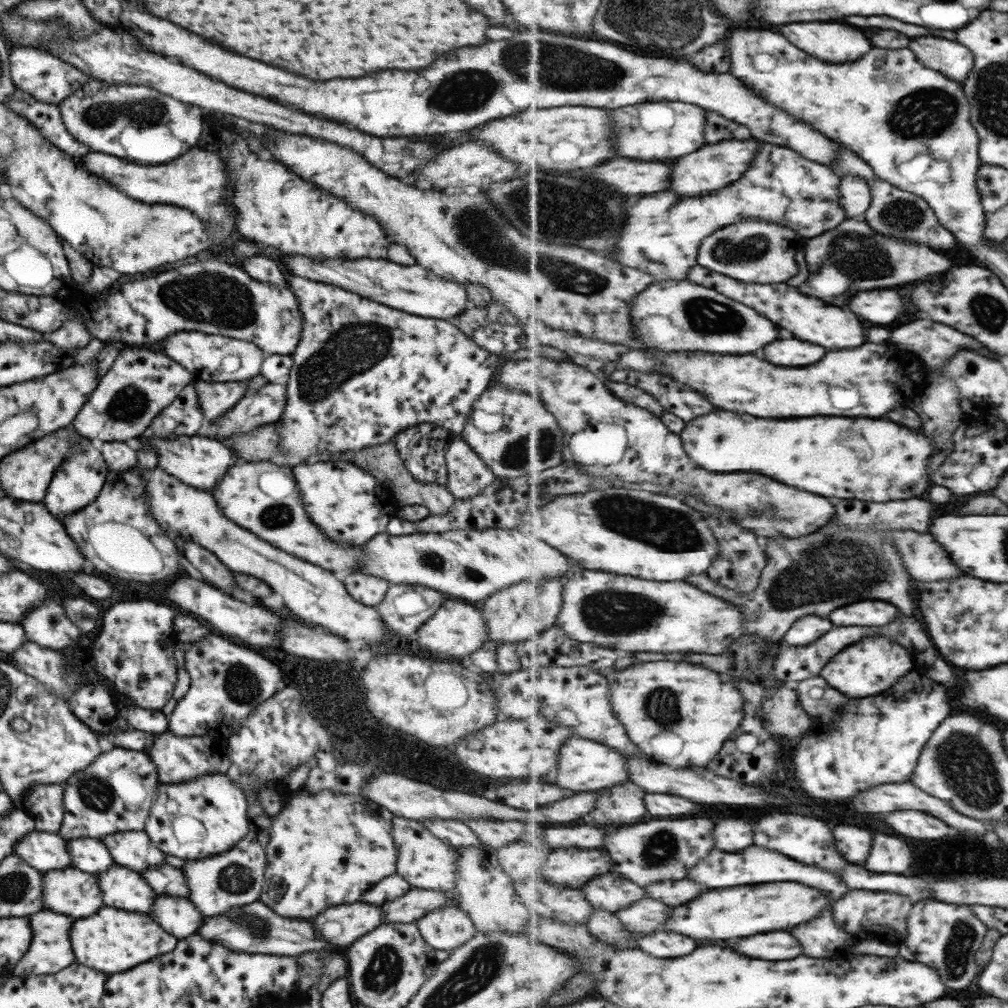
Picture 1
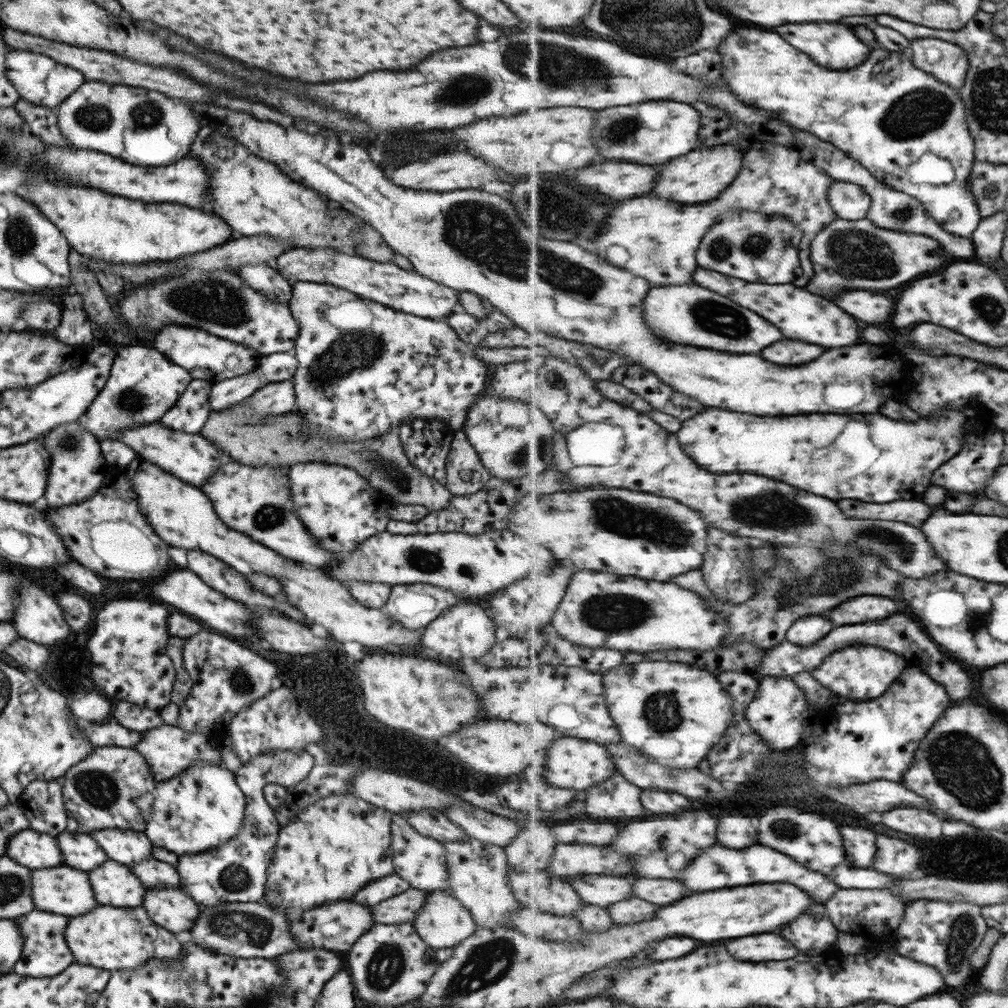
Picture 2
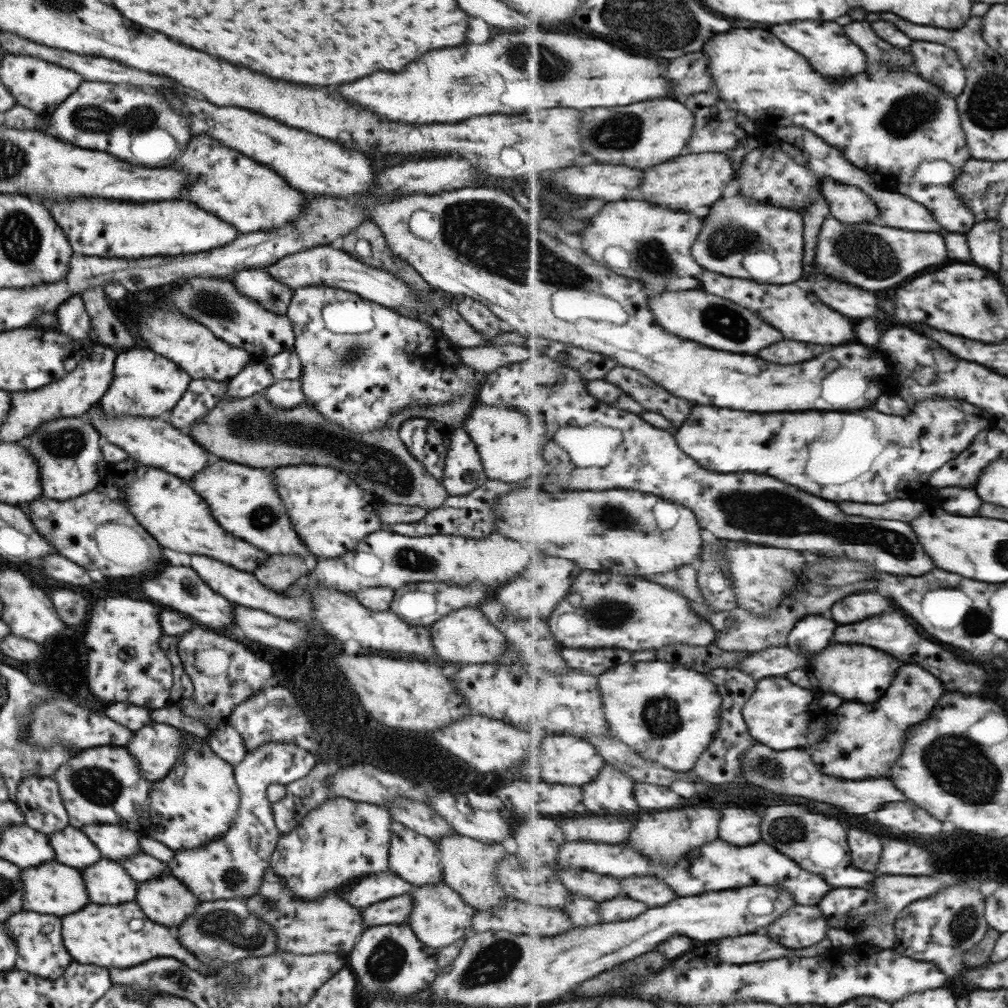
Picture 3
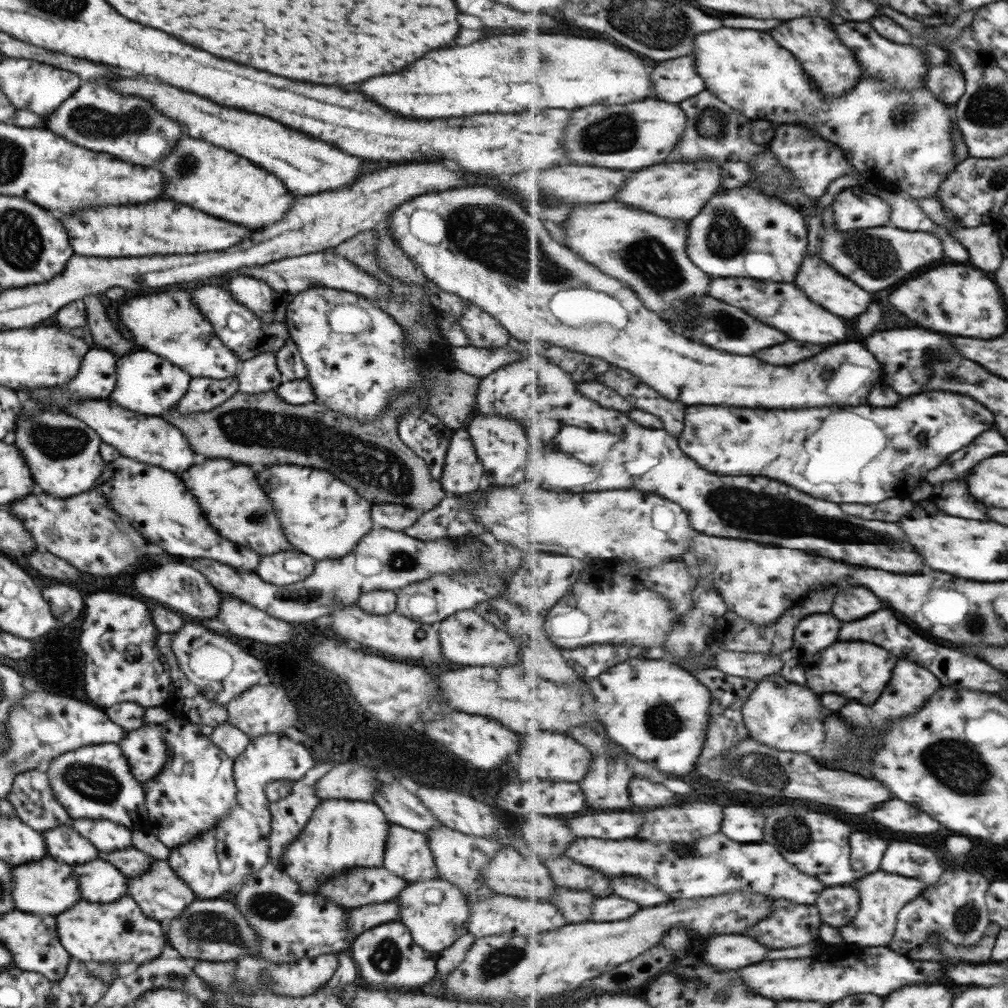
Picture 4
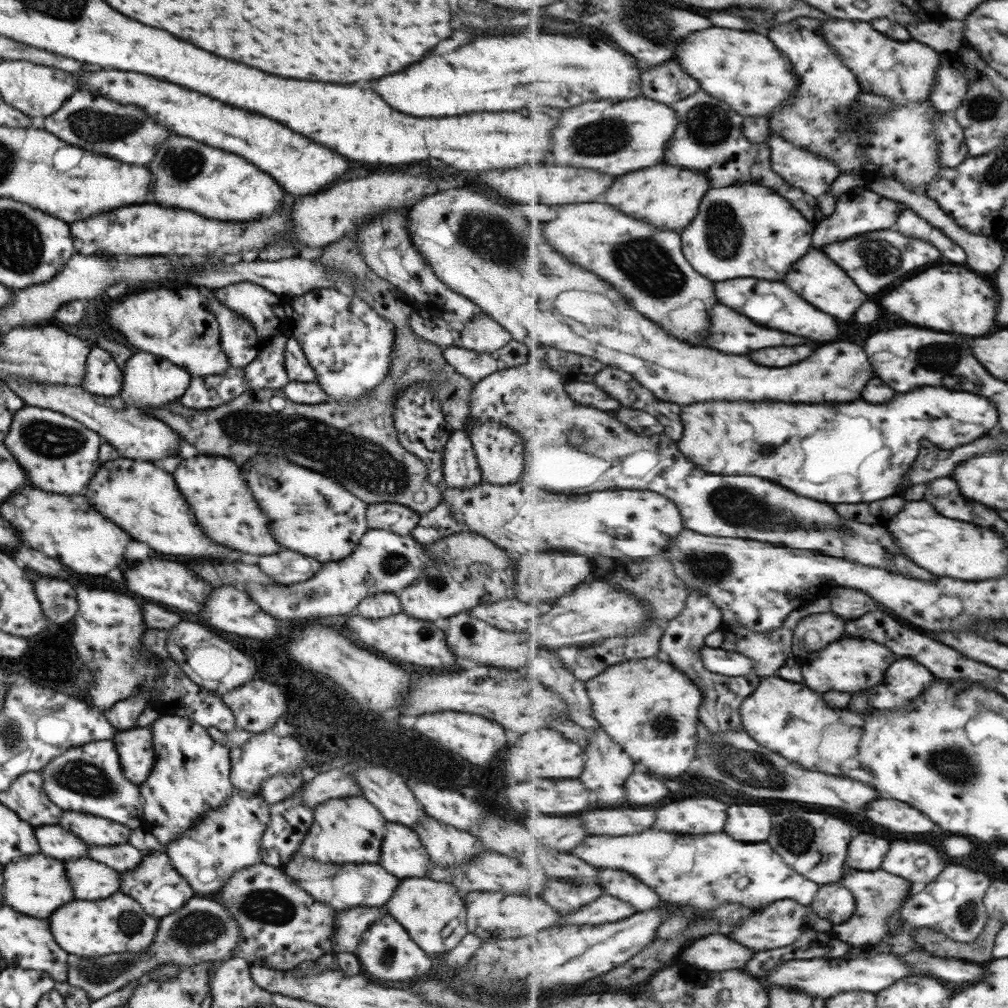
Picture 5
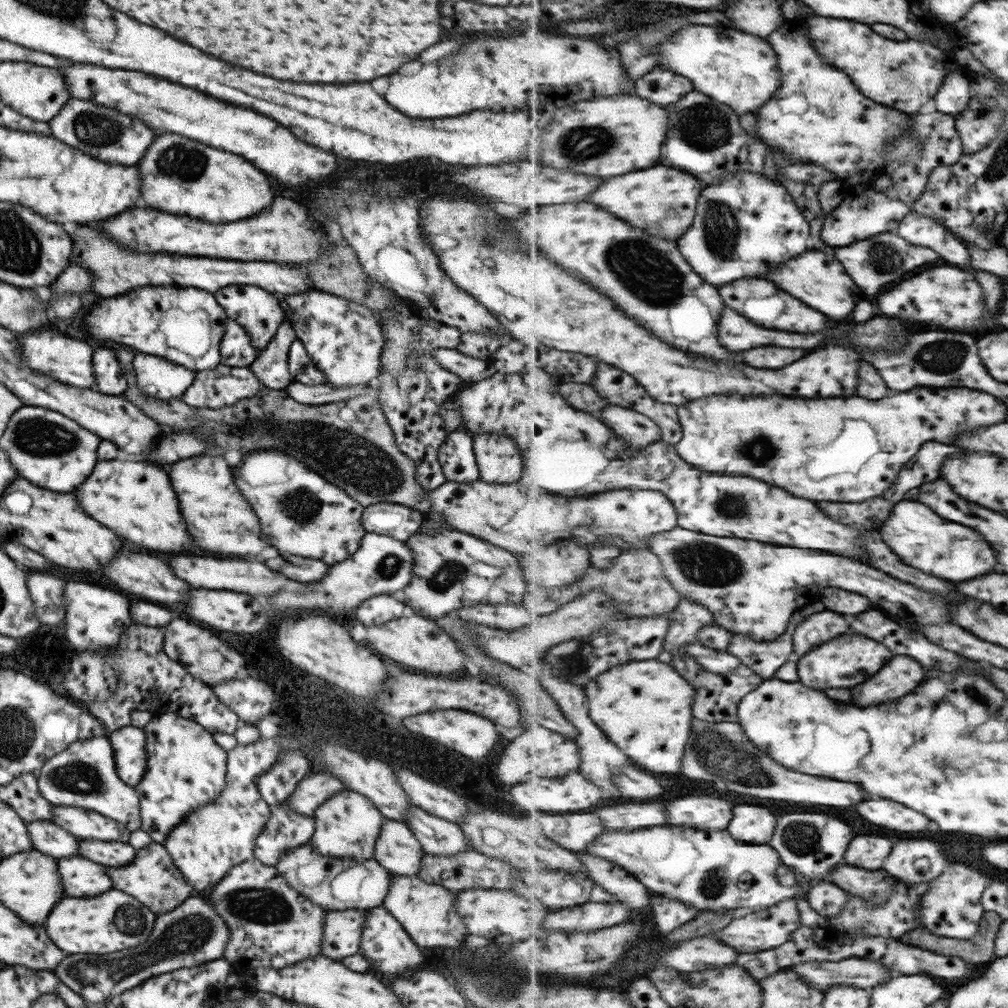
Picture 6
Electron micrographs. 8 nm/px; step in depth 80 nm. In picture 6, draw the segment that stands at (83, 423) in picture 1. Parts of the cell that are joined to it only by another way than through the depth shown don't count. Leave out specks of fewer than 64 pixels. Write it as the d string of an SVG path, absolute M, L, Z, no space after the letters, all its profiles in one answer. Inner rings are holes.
M147 353L135 355L132 365L136 387L143 394L159 400L179 398L192 383L195 373L188 368Z

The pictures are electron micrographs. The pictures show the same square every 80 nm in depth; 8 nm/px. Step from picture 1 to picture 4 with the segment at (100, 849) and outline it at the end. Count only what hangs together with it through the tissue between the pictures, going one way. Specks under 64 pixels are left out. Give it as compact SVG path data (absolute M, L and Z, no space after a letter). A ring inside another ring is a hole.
M59 825L42 831L40 835L47 857L64 862L69 866L83 864L96 858L98 850L70 826Z

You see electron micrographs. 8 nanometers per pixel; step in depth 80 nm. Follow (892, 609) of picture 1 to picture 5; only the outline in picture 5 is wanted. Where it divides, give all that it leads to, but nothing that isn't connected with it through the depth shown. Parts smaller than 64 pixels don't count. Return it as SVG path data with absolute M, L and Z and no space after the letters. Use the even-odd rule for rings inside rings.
M851 588L833 590L831 611L839 614L841 618L861 618L863 614L879 610L879 608L881 606L871 596L867 596L865 592L851 590Z

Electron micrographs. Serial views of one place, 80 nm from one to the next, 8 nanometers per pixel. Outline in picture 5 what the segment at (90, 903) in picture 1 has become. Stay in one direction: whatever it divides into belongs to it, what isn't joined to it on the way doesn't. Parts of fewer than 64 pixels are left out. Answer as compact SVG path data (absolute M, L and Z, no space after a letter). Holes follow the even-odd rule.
M39 852L9 861L2 865L3 904L14 911L33 918L47 918L57 907L73 900L69 881L65 880L63 861L45 856Z

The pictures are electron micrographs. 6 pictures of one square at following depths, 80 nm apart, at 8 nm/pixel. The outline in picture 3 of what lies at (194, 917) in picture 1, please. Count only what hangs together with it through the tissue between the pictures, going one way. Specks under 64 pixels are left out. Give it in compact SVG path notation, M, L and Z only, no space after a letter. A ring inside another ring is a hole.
M169 873L136 884L134 901L145 916L172 931L191 915L198 900Z

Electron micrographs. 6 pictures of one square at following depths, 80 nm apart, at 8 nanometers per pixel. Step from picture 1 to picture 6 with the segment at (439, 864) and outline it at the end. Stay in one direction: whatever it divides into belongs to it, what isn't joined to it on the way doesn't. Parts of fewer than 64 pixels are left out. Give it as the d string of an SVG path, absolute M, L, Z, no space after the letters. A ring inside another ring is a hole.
M384 819L374 842L372 858L390 875L414 875L420 867L422 848L401 821Z

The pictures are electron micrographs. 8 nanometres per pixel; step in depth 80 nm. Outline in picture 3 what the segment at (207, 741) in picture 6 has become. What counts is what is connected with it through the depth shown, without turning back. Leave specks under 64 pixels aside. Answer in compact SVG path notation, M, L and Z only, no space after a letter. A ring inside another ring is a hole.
M189 742L179 764L163 778L150 782L150 825L143 832L172 851L200 847L228 830L239 810L238 786L232 766L212 752L208 744Z

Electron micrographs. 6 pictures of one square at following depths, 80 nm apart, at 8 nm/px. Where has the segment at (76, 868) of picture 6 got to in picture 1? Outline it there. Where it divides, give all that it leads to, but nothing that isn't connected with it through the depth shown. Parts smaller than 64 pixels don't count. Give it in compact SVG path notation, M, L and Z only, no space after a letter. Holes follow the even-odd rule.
M115 864L95 875L105 906L151 916L155 892L138 872Z

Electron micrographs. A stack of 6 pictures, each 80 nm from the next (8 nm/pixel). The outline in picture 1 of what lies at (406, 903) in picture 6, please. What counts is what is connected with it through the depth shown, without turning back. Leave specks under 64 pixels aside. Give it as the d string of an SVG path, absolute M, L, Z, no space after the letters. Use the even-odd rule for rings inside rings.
M455 905L436 908L415 923L422 940L435 951L451 952L471 939L476 931L467 913Z

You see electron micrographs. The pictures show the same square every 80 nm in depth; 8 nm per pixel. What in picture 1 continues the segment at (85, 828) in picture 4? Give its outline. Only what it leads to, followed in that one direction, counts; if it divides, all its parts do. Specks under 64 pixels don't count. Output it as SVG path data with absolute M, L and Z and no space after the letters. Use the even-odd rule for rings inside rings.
M144 831L106 834L100 841L106 846L115 864L139 872L160 865L164 852L159 850Z

